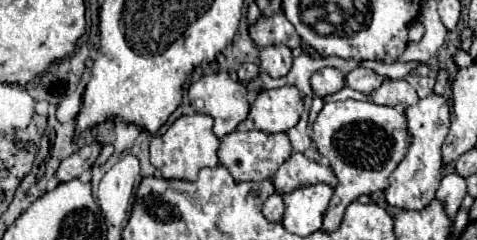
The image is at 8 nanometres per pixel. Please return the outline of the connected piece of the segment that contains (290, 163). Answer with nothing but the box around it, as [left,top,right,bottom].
[273,152,337,194]

